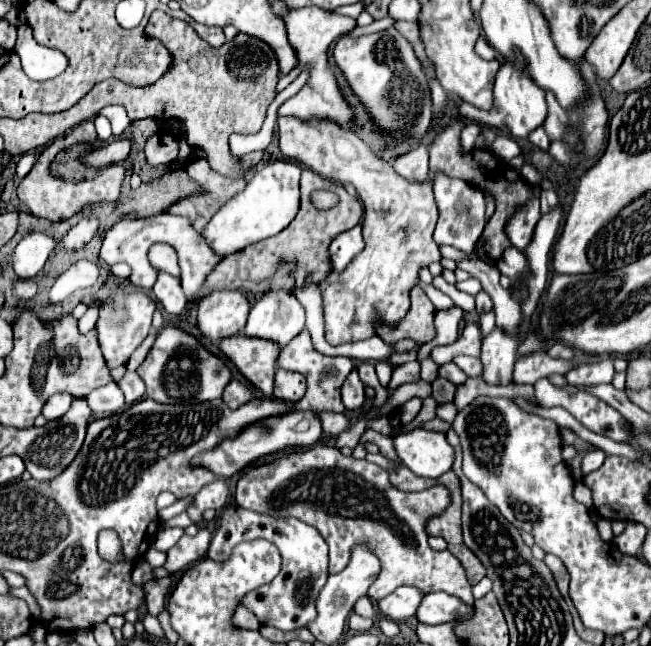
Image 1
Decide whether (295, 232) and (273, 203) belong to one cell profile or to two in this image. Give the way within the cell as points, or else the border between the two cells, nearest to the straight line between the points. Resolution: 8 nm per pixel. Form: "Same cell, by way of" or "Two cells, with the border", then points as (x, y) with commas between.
Two cells, with the border (241, 251), (251, 244), (256, 244), (261, 240), (265, 240), (265, 238), (276, 236), (293, 221), (300, 208), (300, 177), (303, 168)

